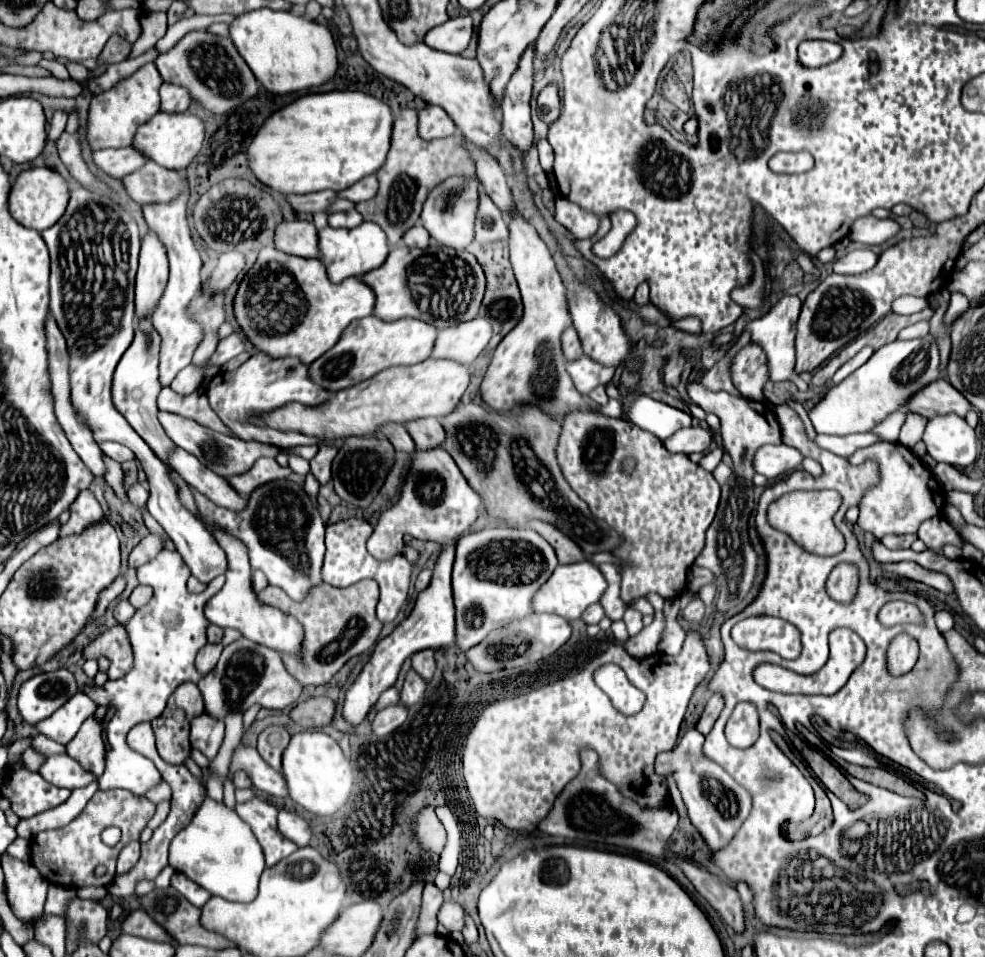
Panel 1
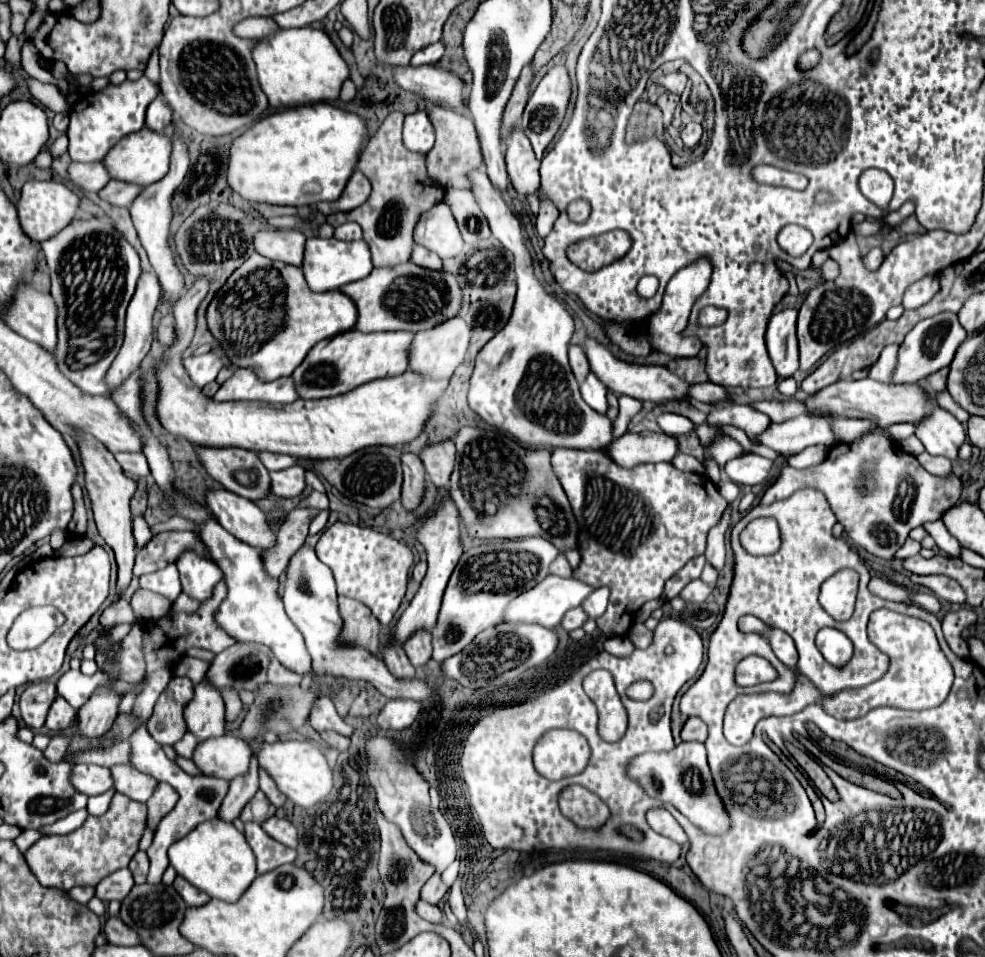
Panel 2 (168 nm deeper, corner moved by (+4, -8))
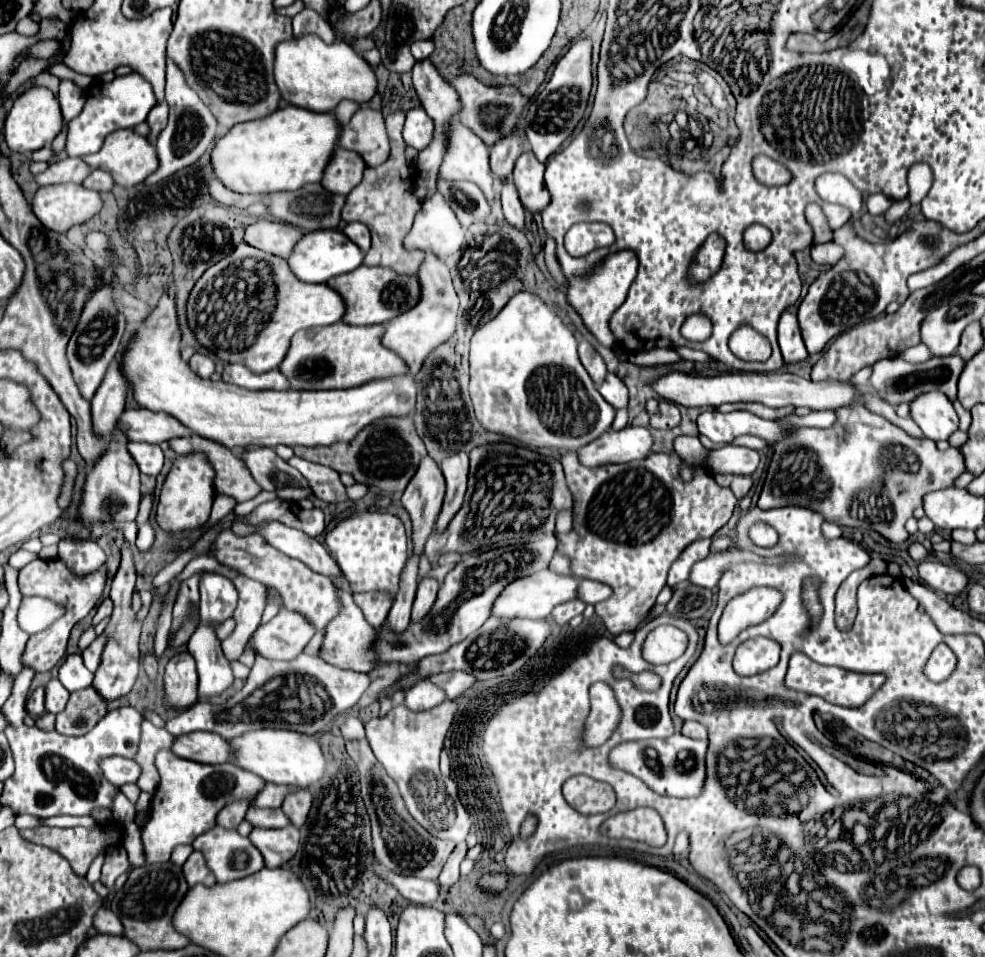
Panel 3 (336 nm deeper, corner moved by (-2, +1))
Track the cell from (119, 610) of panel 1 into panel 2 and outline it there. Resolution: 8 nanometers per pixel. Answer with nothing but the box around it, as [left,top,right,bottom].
[99,599,135,627]

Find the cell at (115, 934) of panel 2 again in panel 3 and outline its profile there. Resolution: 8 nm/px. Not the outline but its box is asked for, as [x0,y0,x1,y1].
[95,908,123,934]

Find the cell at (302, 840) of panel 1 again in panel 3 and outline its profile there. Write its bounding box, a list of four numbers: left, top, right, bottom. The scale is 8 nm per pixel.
[245,808,291,828]

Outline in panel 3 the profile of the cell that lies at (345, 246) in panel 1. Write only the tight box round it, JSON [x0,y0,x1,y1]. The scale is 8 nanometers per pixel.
[289,228,365,282]

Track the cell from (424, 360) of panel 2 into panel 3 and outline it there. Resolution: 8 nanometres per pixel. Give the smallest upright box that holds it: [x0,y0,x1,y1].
[383,252,459,374]

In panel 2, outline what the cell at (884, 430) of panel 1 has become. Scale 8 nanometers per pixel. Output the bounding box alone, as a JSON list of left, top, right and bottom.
[833,417,877,443]

